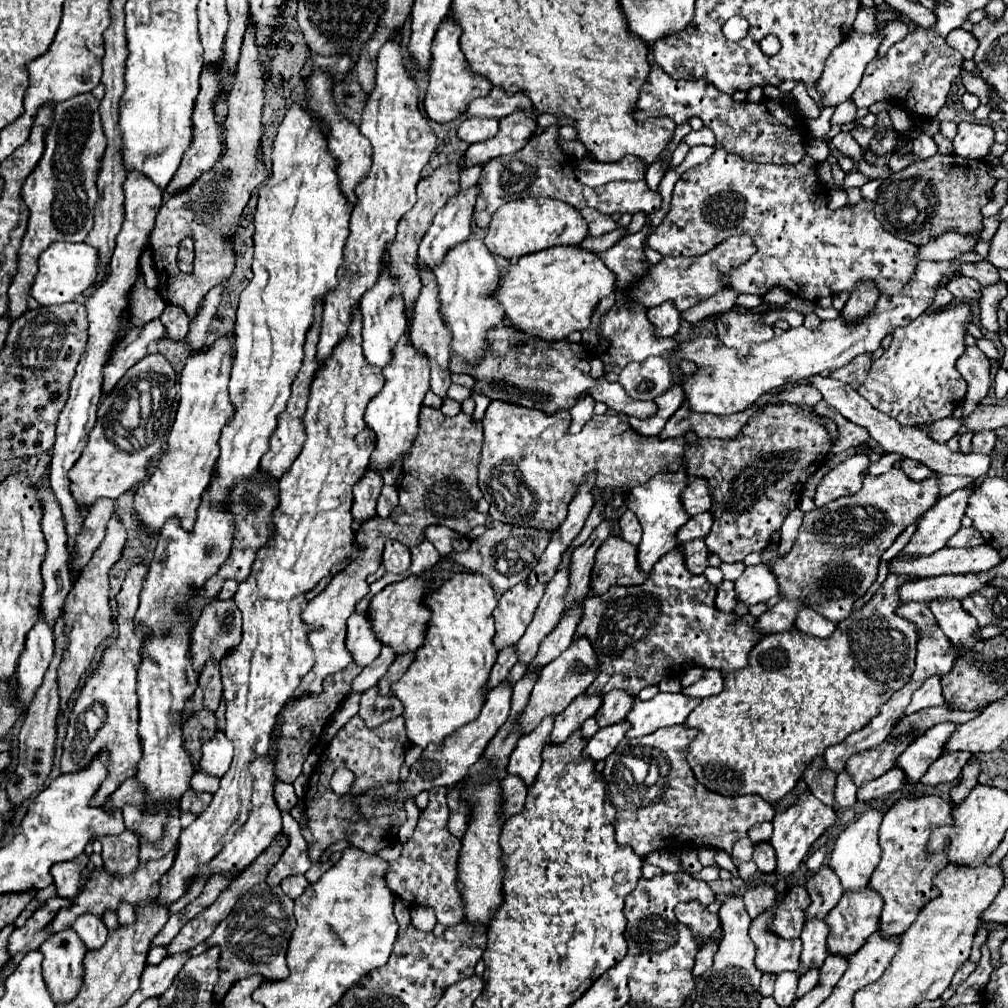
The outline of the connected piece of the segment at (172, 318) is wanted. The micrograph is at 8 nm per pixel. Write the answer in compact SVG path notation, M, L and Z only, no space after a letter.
M167 305L163 315L159 317L171 339L185 339L187 331L189 331L189 317L183 311L185 311L183 307Z

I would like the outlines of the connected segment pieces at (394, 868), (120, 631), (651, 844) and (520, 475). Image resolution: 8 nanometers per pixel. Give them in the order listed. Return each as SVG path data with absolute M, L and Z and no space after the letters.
M447 787L431 789L429 805L421 813L413 837L403 843L401 857L397 861L391 861L391 869L387 873L387 885L399 899L403 899L409 907L431 907L435 911L437 921L445 925L445 929L463 921L463 905L455 887L457 853L461 849L461 841L449 833L447 819Z
M137 563L127 571L127 577L123 581L121 591L117 593L117 639L115 643L103 653L103 659L99 663L99 669L93 677L91 675L85 681L85 687L81 689L79 699L75 701L73 713L69 717L69 729L67 739L63 743L63 755L61 755L61 773L71 773L83 769L103 747L111 751L111 765L109 765L109 777L101 783L101 789L93 797L91 805L103 805L103 801L129 777L137 771L137 761L141 759L141 741L137 735L137 721L139 721L139 709L137 709L137 669L141 663L139 647L143 643L141 631L135 629L133 617L139 607L139 591L141 583L147 575L147 565Z
M671 725L649 733L645 737L623 739L617 749L605 759L603 779L607 783L607 793L617 809L615 837L621 845L631 845L639 857L655 849L701 849L713 847L721 851L731 851L733 843L747 835L747 829L761 821L773 821L773 807L761 797L723 797L707 791L695 777L687 763L687 747L697 737L697 729L687 729L685 725Z
M491 401L481 421L485 441L479 461L479 485L489 501L493 521L559 529L567 515L567 505L585 481L587 471L599 473L595 499L603 495L605 501L619 487L631 489L665 469L677 471L683 455L683 437L643 437L615 415L593 415L579 433L569 433L569 411L547 415L515 403Z

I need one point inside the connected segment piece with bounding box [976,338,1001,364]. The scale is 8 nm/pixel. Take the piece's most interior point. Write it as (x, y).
(988, 348)

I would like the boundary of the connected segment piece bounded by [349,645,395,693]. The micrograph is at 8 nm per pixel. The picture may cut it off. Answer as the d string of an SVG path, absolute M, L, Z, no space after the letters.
M383 645L379 657L371 665L367 665L359 673L359 677L355 677L355 681L351 683L351 691L349 693L361 693L361 691L367 691L369 687L377 685L377 681L387 673L387 669L393 663L393 659L395 659L393 649L389 649L389 645Z

